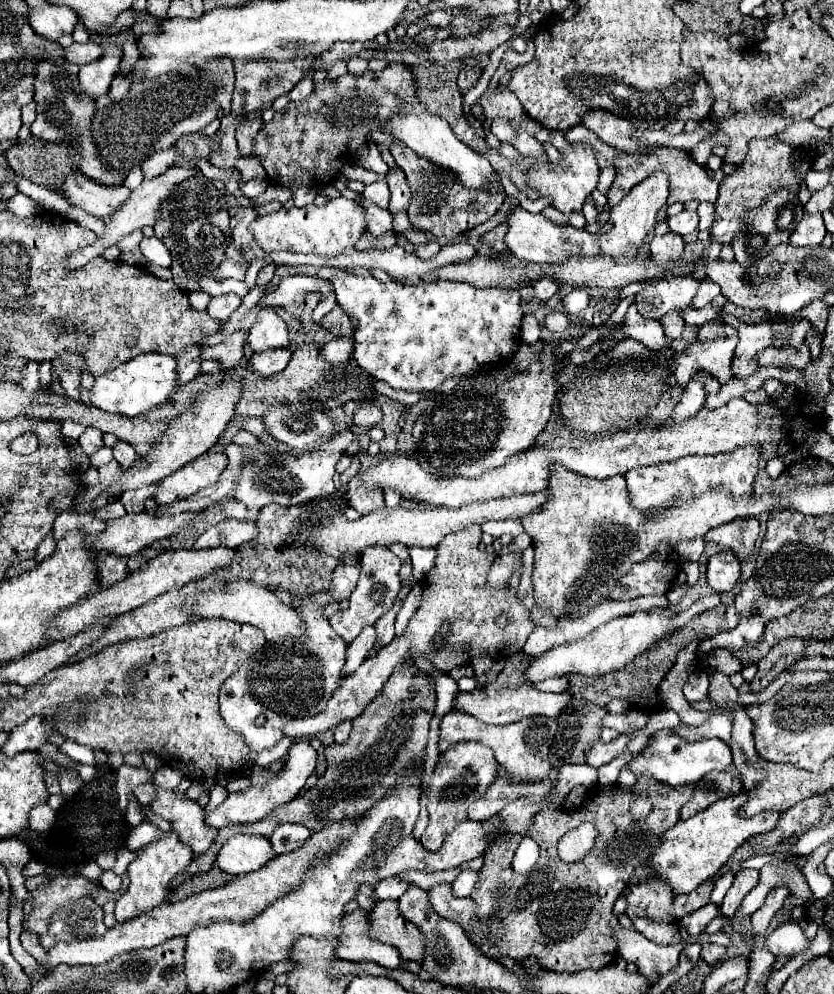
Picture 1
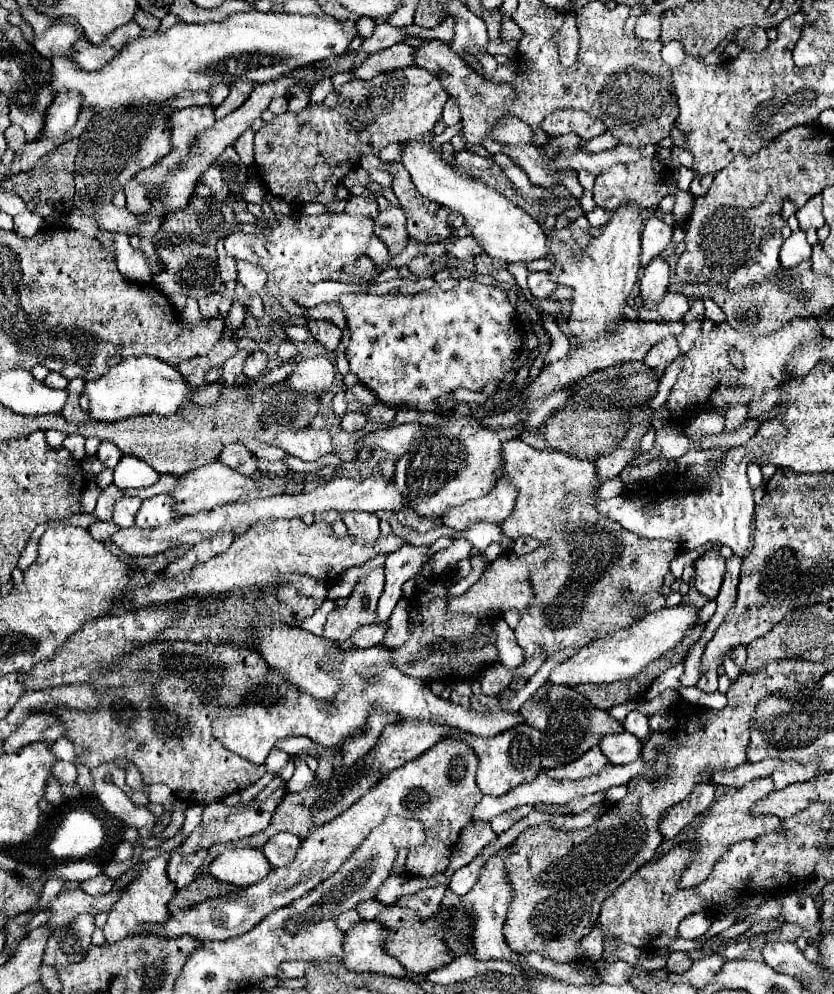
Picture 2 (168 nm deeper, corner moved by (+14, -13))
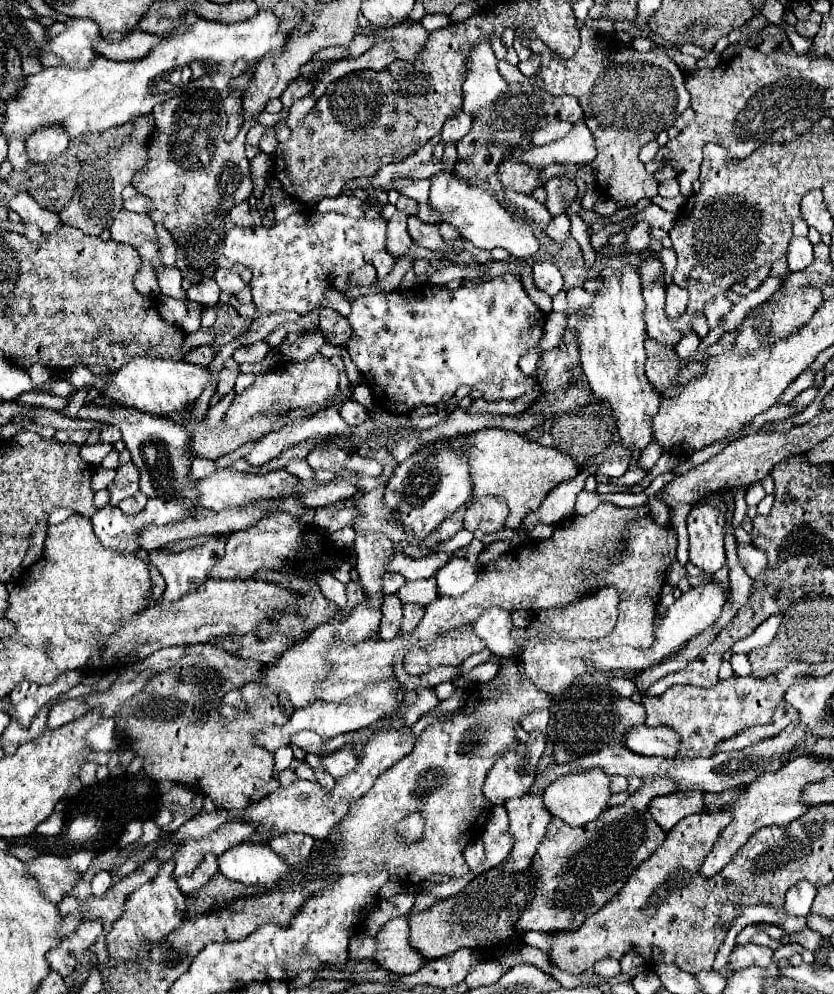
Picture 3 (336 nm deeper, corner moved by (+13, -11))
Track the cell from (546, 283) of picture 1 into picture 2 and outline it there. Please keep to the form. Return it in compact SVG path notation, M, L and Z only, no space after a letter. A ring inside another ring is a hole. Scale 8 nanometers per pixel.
M530 272L528 274L528 288L530 288L530 292L536 296L536 298L548 298L554 290L556 290L556 282L552 282L550 278L548 278L548 274L546 272Z

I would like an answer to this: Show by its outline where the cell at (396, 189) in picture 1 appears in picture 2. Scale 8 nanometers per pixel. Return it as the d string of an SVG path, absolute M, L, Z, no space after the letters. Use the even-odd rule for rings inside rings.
M390 206L388 210L380 212L376 220L376 236L386 244L386 246L400 246L408 240L406 232L406 216L402 208Z

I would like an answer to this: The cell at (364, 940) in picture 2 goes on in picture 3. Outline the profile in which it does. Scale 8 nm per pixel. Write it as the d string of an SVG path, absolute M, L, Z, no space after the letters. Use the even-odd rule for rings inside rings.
M393 918L389 920L375 936L375 958L373 962L393 974L413 974L417 972L425 960L413 950L407 942L409 938L409 924L407 918Z

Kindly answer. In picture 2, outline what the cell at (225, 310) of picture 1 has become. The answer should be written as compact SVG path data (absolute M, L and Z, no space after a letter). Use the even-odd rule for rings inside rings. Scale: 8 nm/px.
M216 292L216 294L210 294L206 298L200 298L198 300L198 306L200 306L200 312L206 316L206 318L216 318L218 316L218 304L220 304L222 296Z

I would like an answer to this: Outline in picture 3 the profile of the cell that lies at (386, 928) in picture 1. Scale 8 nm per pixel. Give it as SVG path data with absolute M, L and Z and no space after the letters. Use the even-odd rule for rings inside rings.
M497 866L477 876L471 884L463 888L463 892L439 900L429 910L409 912L407 914L409 928L411 928L409 944L425 960L449 956L463 946L471 950L489 950L493 946L499 946L517 936L515 922L525 906L525 900L529 898L531 888L533 882L529 870L525 870L523 874L509 876L503 874L501 868Z

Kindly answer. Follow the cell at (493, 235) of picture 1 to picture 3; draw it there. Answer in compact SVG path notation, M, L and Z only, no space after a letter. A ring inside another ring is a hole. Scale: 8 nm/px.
M409 216L409 234L415 240L415 244L429 248L429 250L437 250L437 252L461 252L463 250L463 238L457 238L453 242L447 242L441 238L439 234L439 226L433 224L423 224L419 218Z

